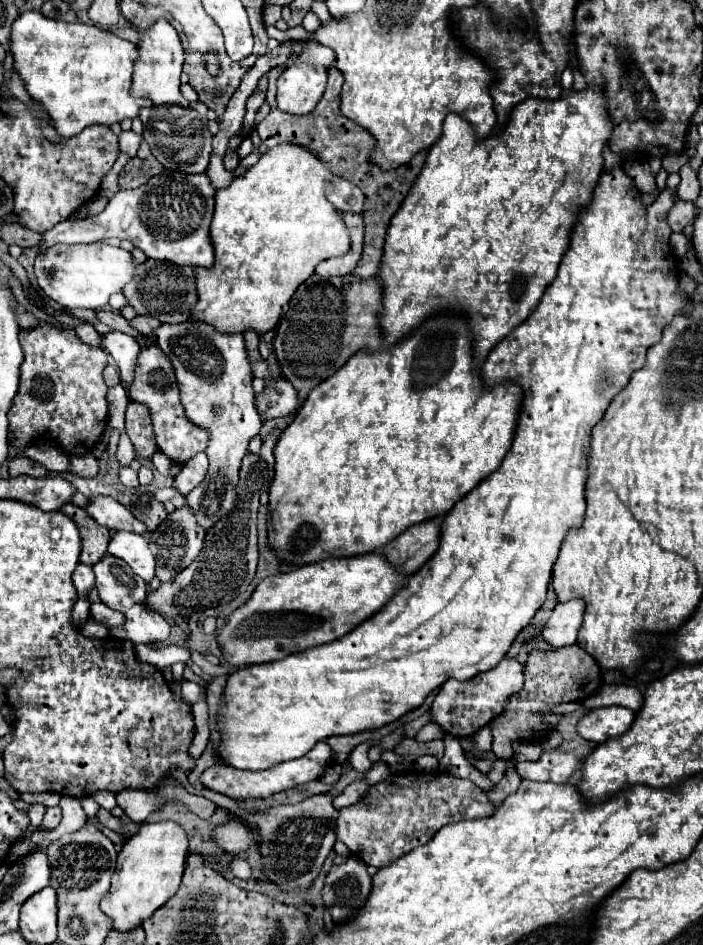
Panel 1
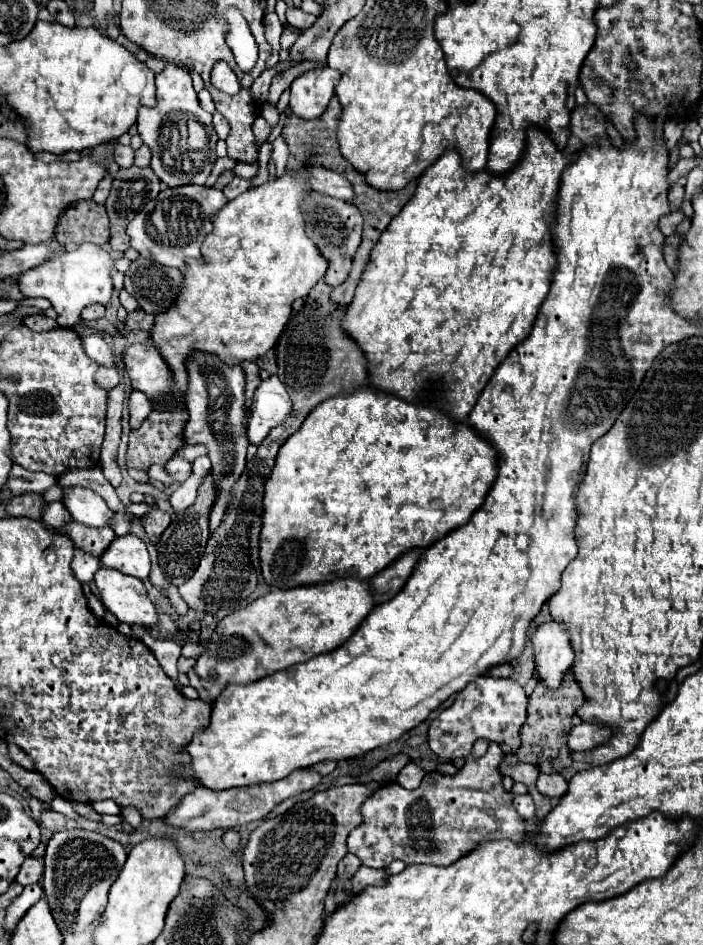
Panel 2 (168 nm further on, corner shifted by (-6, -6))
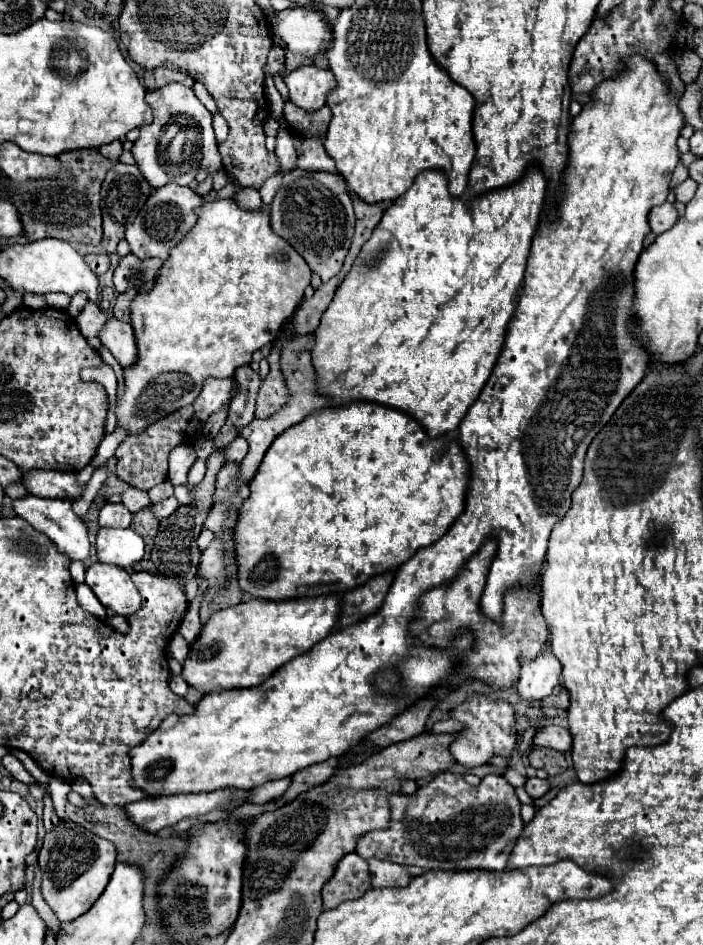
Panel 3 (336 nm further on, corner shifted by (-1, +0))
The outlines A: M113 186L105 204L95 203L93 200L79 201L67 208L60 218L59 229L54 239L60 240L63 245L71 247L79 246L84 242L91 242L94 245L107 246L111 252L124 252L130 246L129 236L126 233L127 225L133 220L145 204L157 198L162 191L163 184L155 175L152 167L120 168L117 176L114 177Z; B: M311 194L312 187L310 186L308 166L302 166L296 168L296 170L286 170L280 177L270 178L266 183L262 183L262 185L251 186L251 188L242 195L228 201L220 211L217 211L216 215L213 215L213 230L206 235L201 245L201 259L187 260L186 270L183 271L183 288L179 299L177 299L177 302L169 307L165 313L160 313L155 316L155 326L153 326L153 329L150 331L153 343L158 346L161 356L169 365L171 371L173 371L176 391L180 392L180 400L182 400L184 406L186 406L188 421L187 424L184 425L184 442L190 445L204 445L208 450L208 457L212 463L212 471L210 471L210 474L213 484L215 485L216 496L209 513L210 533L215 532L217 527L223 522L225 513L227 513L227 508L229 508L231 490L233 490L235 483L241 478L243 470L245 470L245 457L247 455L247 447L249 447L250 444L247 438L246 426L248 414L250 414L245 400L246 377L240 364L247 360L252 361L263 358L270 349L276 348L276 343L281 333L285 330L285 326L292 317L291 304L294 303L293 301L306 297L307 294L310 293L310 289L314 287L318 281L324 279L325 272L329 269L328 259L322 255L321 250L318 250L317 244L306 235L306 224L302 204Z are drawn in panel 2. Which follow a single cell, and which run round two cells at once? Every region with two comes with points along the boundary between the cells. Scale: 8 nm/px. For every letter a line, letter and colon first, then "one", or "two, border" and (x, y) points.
A: two, border (104, 205), (109, 221), (108, 244)
B: two, border (239, 364), (230, 365), (212, 352), (192, 349), (184, 359), (187, 385), (183, 400)

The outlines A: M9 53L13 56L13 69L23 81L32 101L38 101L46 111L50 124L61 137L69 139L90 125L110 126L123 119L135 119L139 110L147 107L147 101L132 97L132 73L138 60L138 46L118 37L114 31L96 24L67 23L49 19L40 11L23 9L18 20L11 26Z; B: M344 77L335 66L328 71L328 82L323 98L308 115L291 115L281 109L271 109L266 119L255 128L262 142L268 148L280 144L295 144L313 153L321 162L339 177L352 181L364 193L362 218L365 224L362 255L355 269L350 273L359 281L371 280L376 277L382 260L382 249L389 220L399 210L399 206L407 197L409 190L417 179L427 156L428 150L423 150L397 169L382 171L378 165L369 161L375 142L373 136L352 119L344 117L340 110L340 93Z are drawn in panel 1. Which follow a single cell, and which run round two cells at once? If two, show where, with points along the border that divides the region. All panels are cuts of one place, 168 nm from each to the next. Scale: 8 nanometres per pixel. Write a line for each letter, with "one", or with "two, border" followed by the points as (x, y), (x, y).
A: one
B: one

